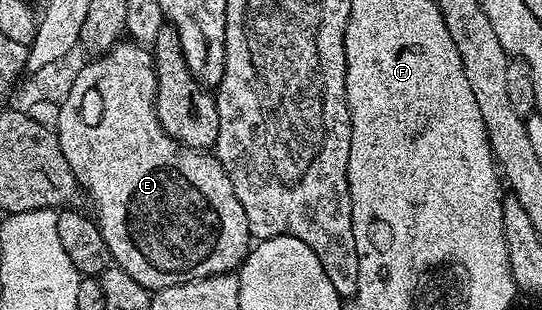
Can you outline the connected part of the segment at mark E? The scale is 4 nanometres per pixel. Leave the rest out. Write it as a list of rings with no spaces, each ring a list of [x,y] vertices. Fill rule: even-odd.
[[[122,40],[112,46],[106,54],[86,61],[85,67],[71,87],[67,98],[59,105],[59,120],[56,124],[59,148],[63,148],[63,156],[67,156],[67,164],[71,164],[71,172],[75,172],[75,180],[82,191],[89,193],[93,206],[97,209],[95,221],[103,232],[103,240],[107,240],[107,248],[111,248],[114,263],[120,266],[127,276],[139,280],[143,288],[151,292],[171,288],[175,284],[187,284],[195,280],[203,280],[211,276],[234,273],[244,262],[251,249],[251,235],[247,228],[247,215],[243,213],[243,204],[239,204],[239,196],[235,196],[235,188],[231,188],[231,180],[221,167],[221,161],[212,153],[184,146],[179,140],[167,136],[167,132],[157,119],[157,77],[153,67],[153,55],[139,42]]]

